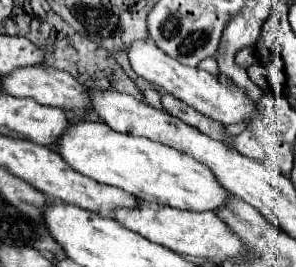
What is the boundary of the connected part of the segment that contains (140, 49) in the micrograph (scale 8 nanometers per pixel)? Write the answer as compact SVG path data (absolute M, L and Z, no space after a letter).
M135 40L129 46L127 54L129 54L129 62L131 62L131 68L135 70L135 74L139 74L147 82L155 84L157 88L173 94L175 98L187 102L189 106L193 106L195 110L203 112L205 116L213 118L215 122L219 122L223 126L229 126L229 124L239 122L239 120L249 120L251 122L253 116L257 114L257 108L249 104L245 92L239 86L225 86L225 84L221 84L219 78L211 76L205 70L183 66L175 58L169 58L167 54L163 54L155 46L153 40Z

